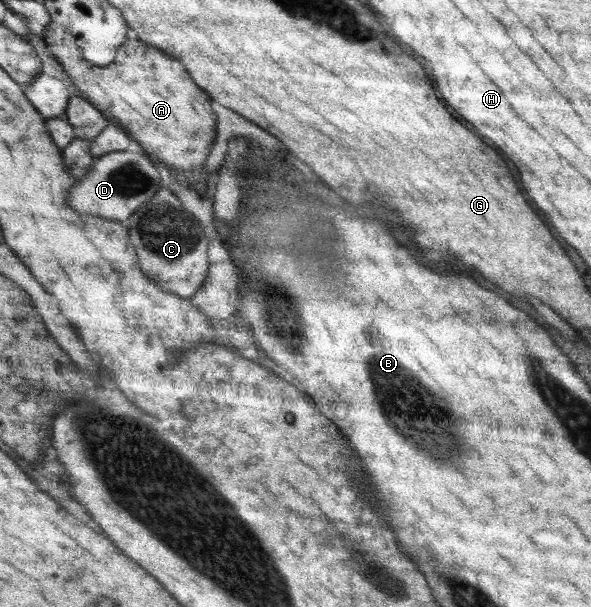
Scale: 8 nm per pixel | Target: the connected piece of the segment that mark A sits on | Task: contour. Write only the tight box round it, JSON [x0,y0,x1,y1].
[37,22,216,190]

